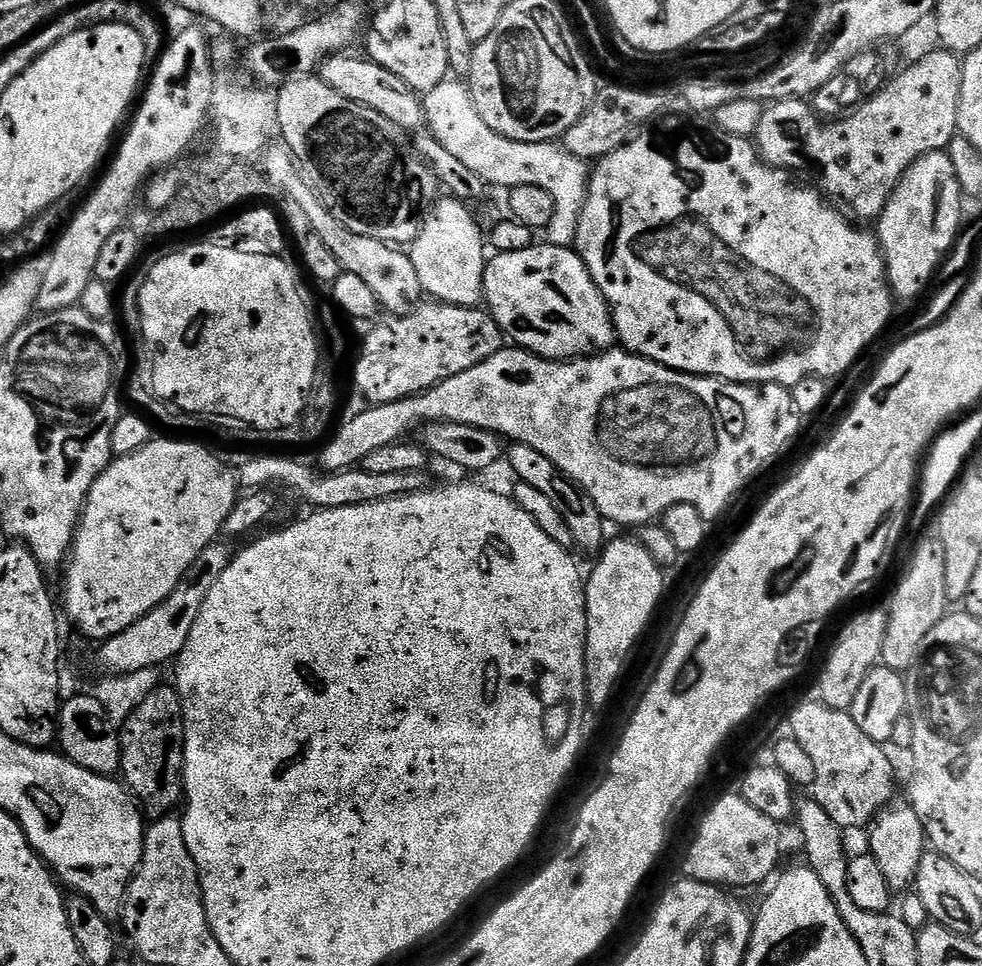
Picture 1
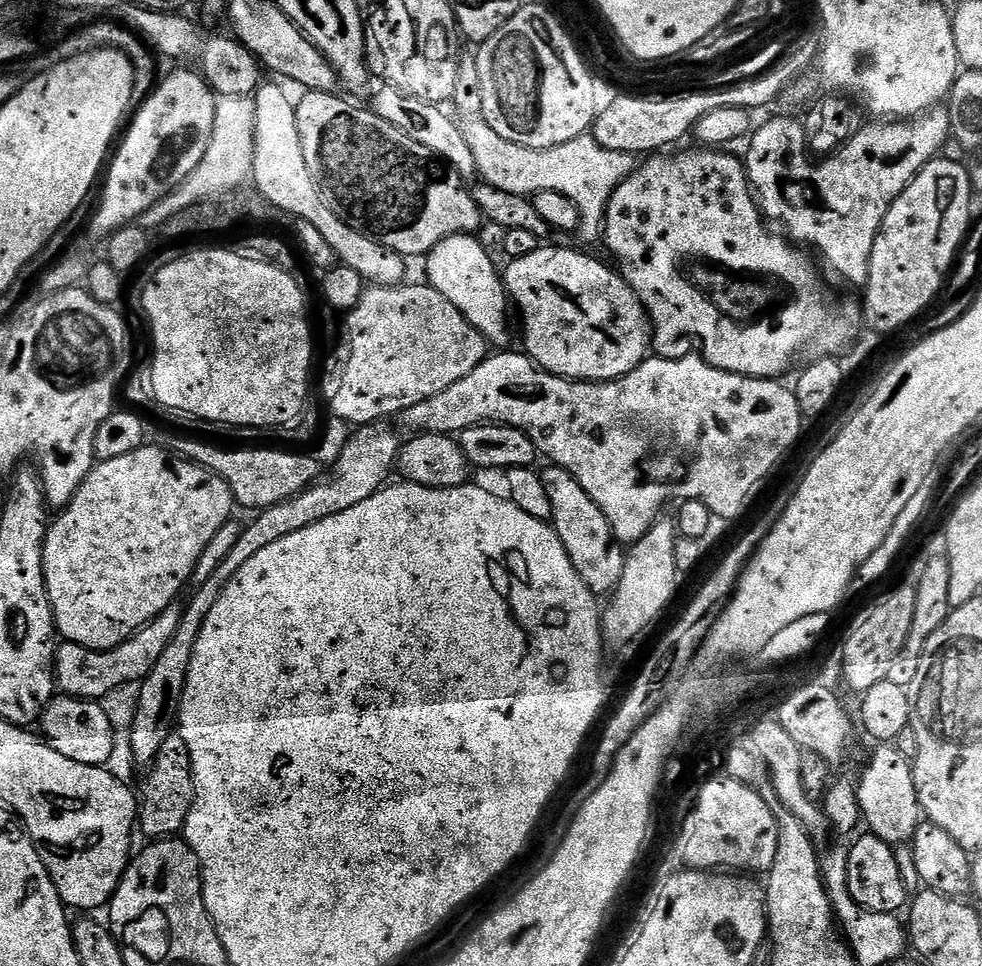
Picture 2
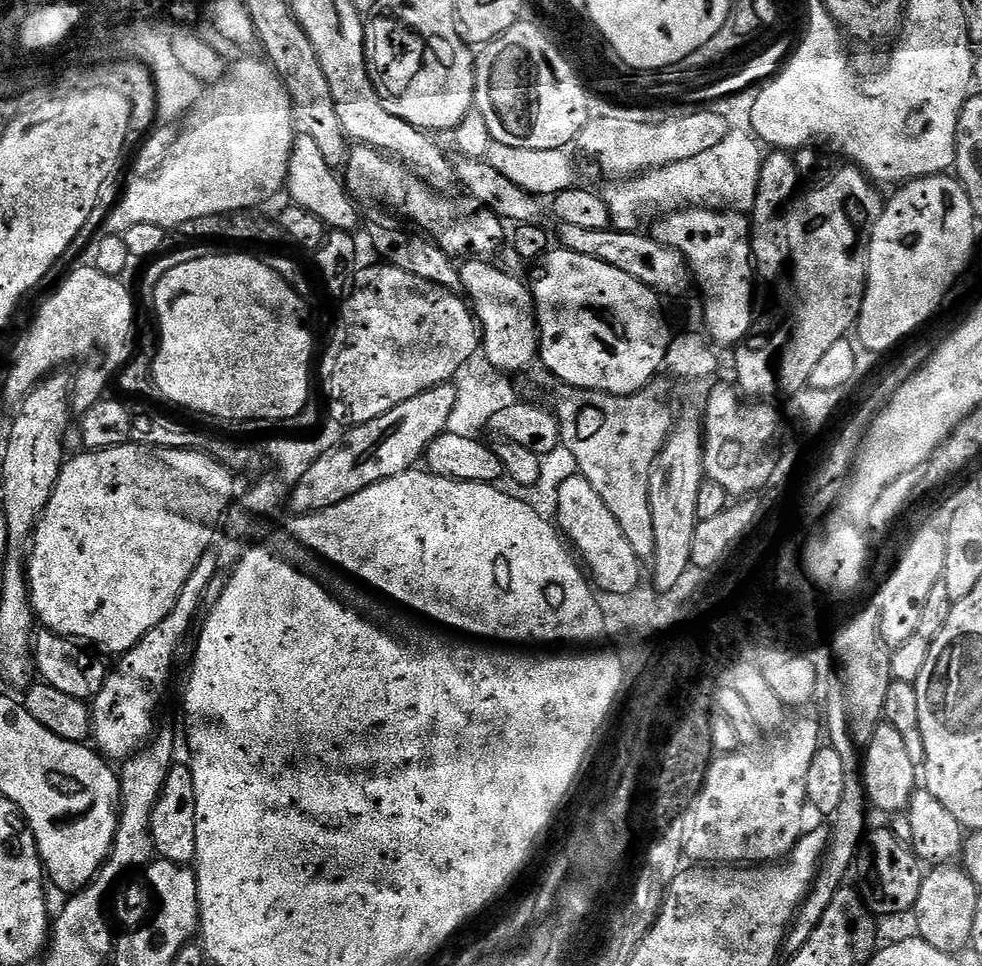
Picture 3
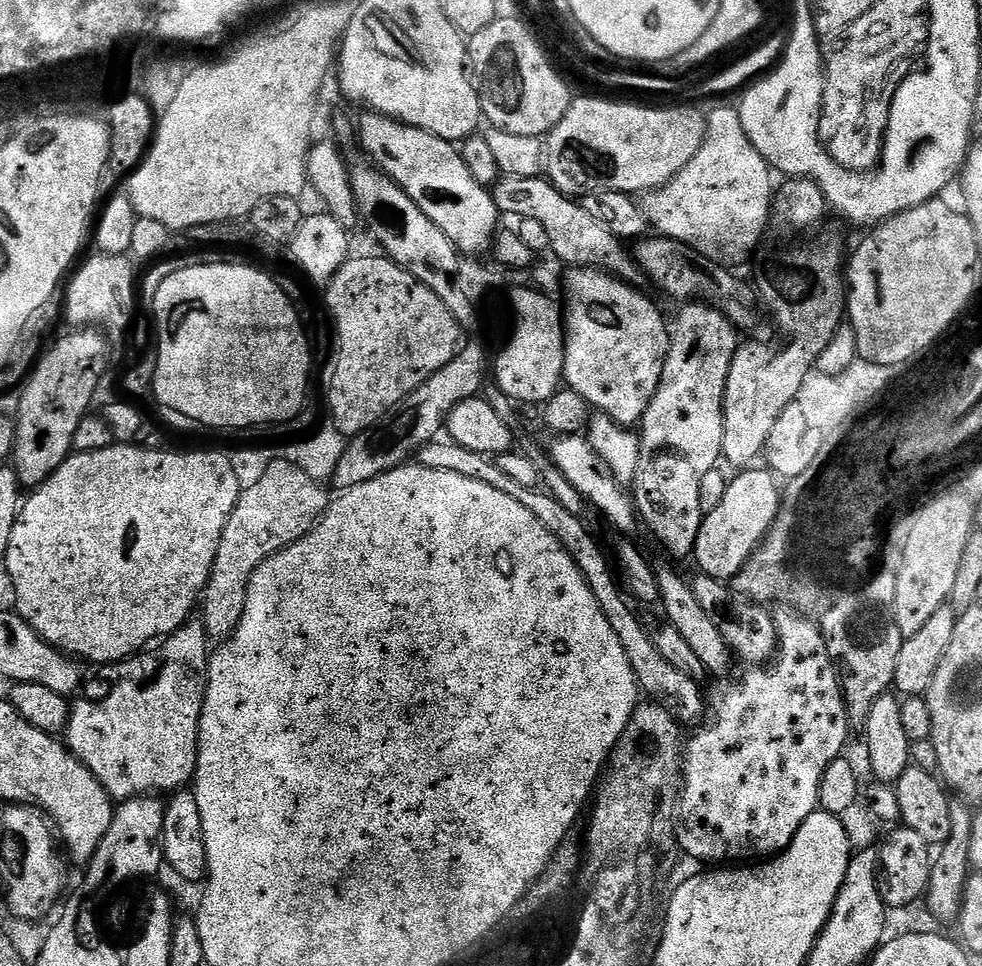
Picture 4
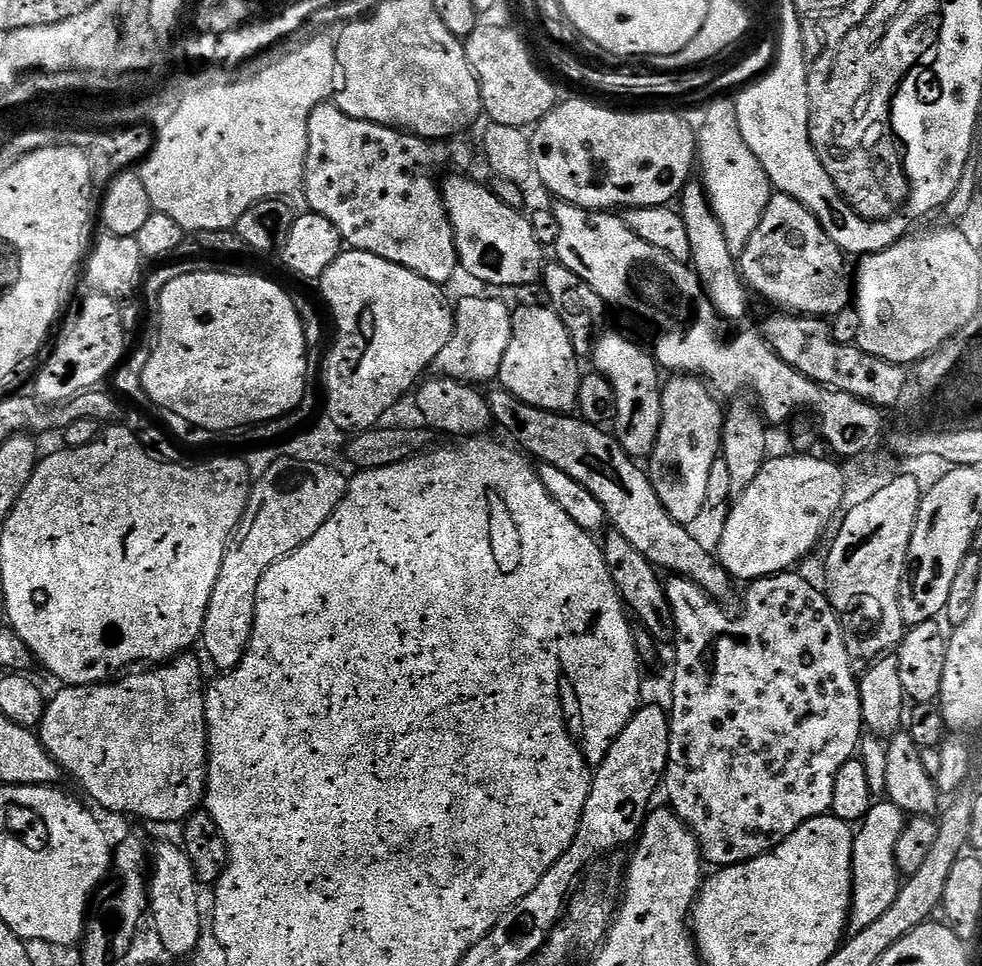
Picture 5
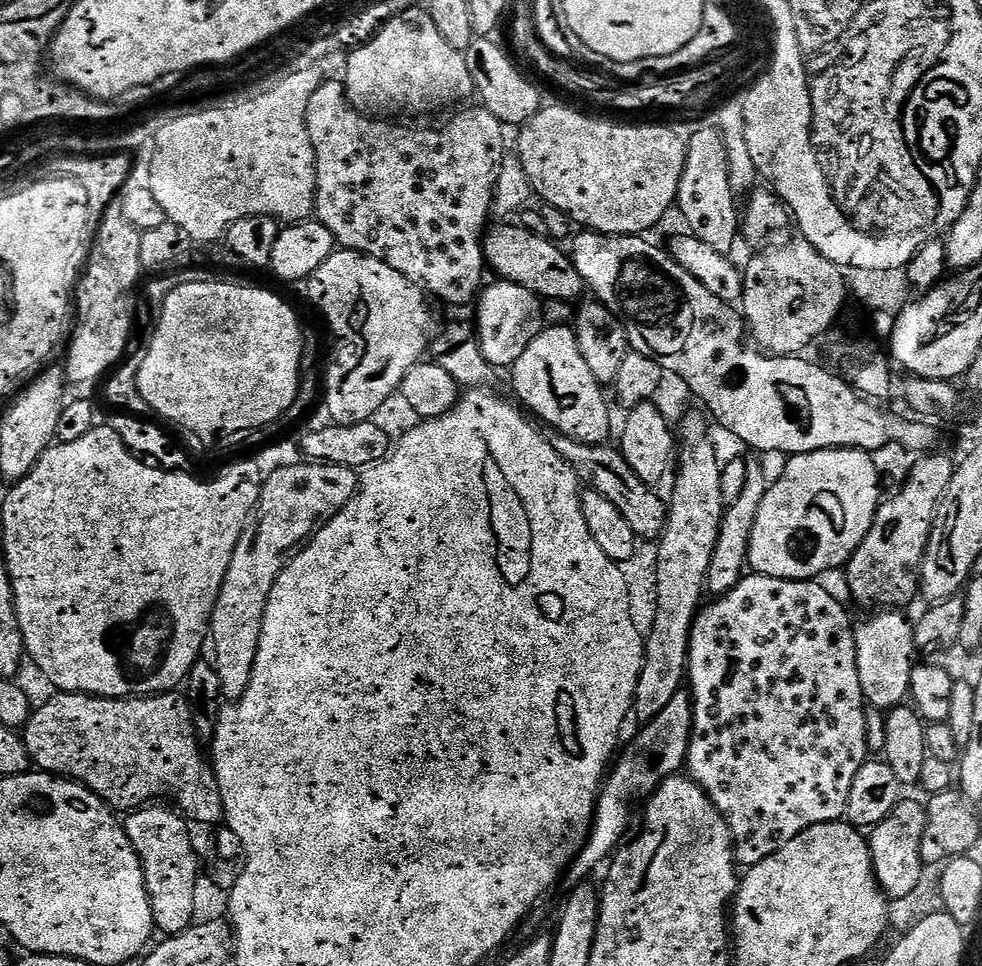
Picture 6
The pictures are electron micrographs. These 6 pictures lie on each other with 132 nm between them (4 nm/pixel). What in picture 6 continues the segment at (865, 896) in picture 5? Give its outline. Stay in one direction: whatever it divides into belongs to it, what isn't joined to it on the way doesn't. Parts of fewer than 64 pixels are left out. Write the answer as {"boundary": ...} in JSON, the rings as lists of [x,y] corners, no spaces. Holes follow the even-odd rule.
{"boundary":[[[901,798],[870,830],[867,837],[868,849],[872,855],[872,865],[876,881],[879,882],[880,888],[889,901],[904,900],[920,884],[920,879],[924,876],[926,865],[922,858],[922,830],[926,826],[926,814],[924,813],[925,805],[916,800]]]}

